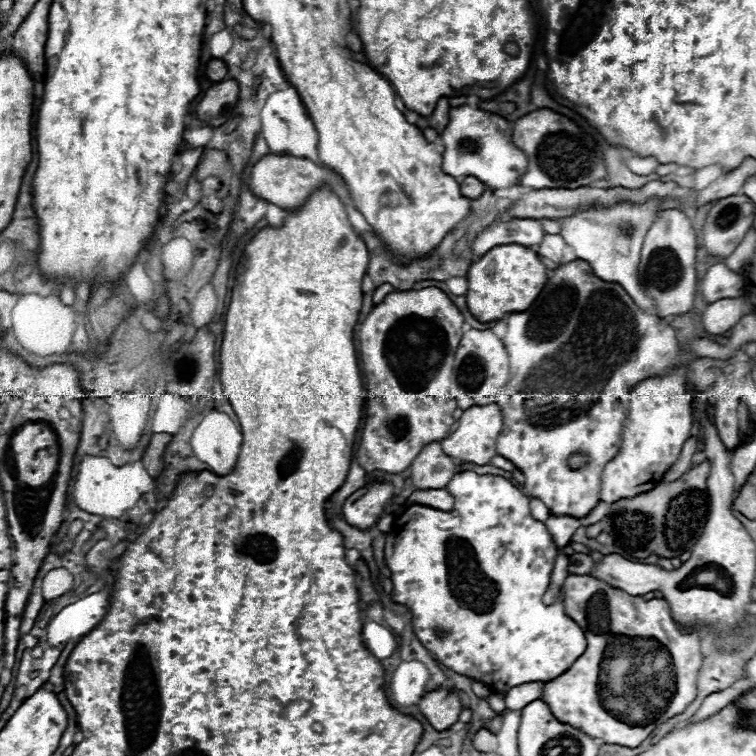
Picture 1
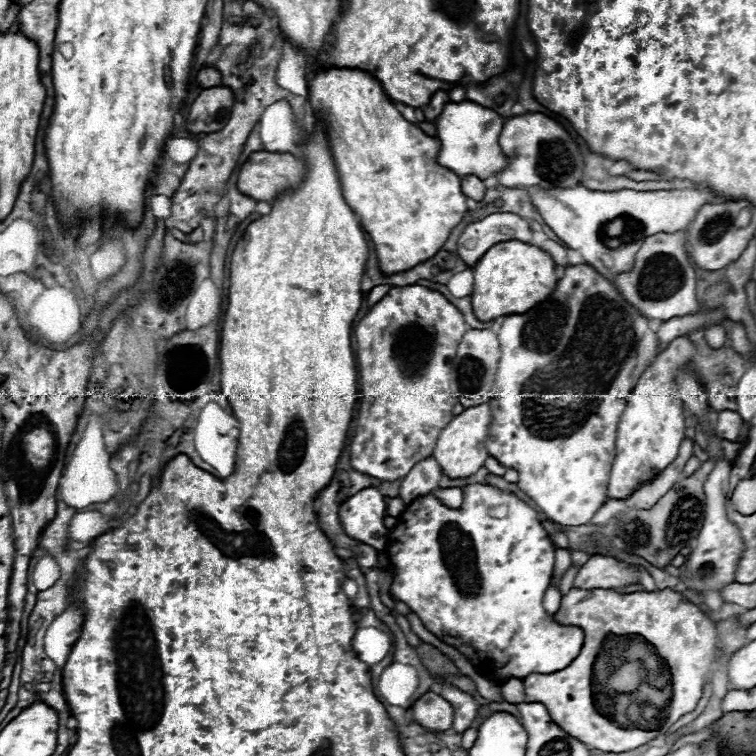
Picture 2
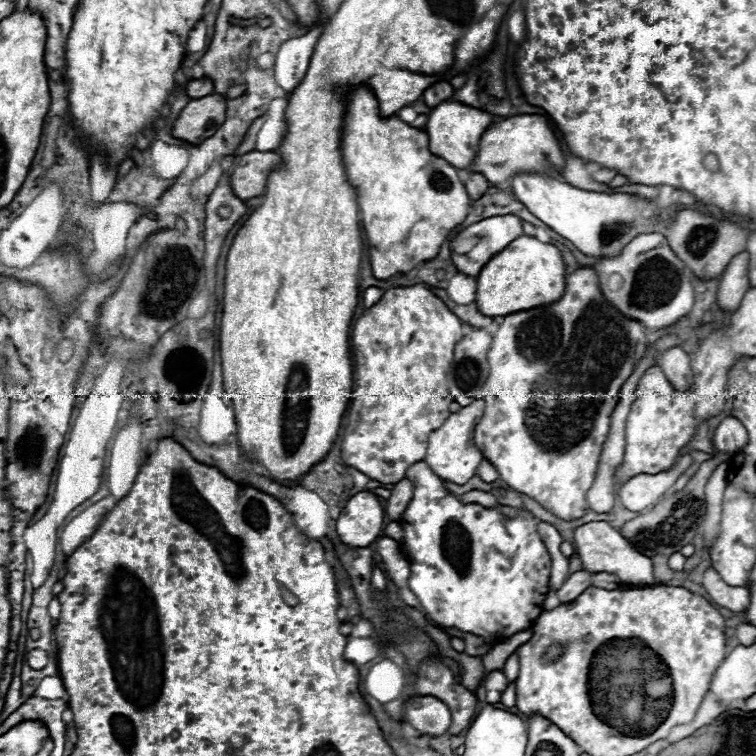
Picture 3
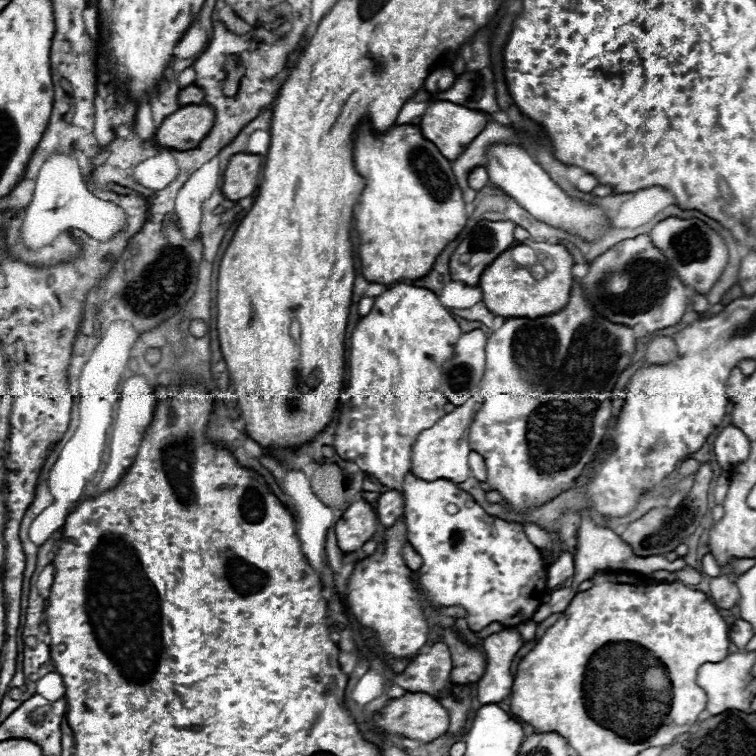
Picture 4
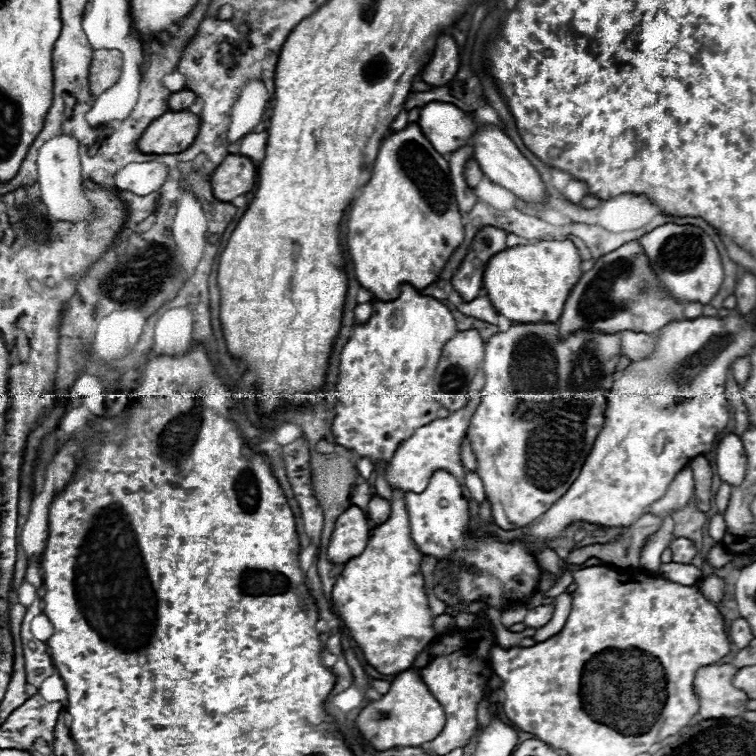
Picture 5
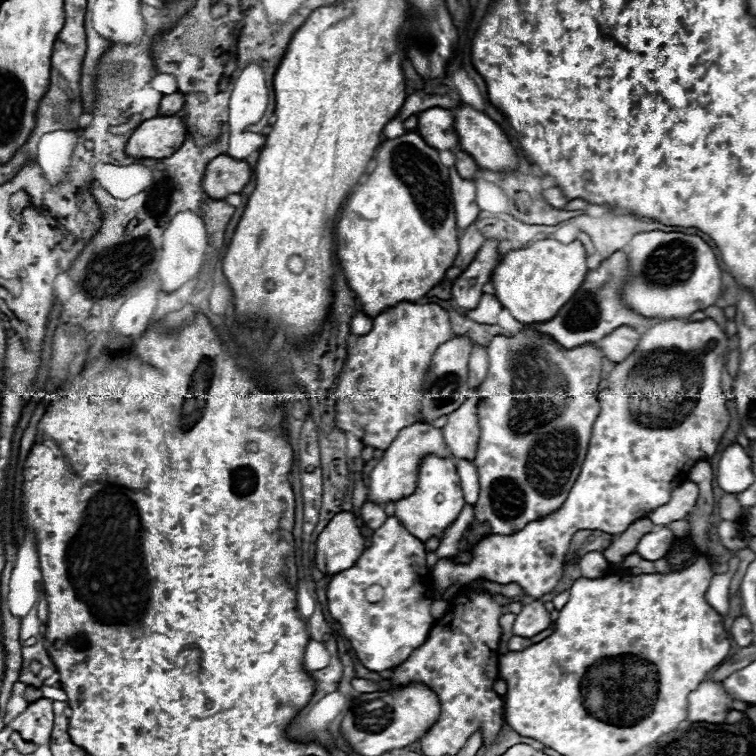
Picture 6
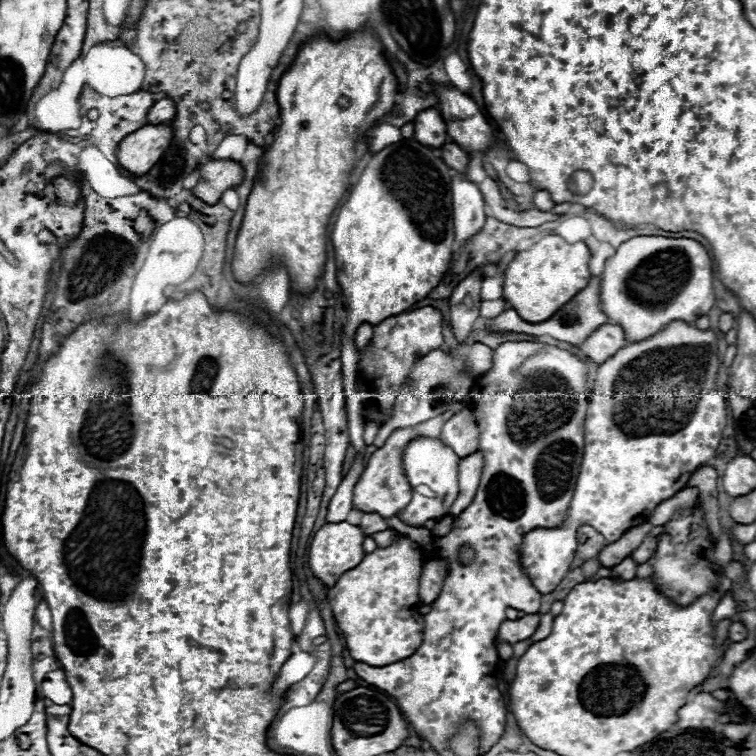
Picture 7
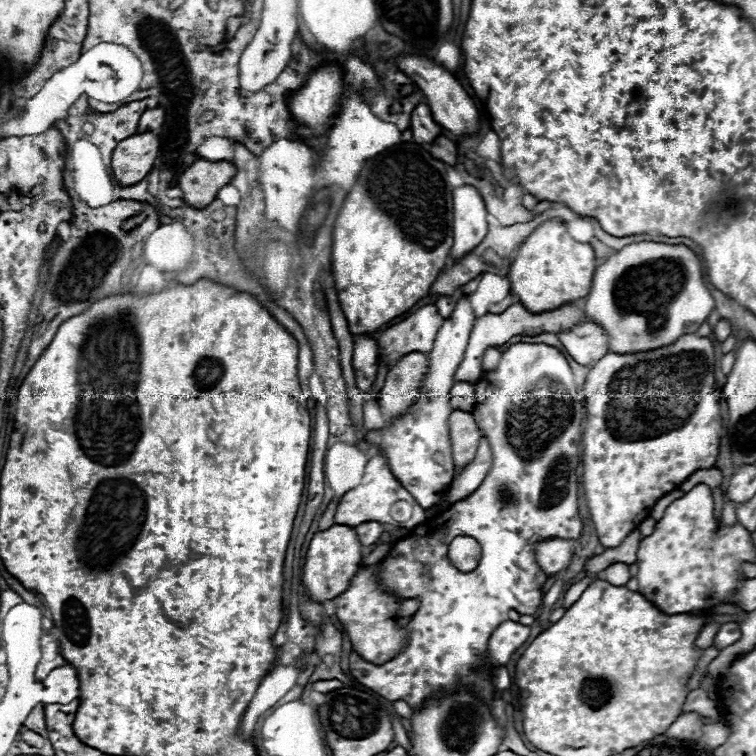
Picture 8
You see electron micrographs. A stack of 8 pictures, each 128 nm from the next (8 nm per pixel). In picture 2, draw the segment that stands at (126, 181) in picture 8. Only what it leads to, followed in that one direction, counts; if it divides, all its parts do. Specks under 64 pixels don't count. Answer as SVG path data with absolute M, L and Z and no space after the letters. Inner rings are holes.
M226 86L202 90L188 114L188 130L194 134L218 132L226 126L234 104L234 92Z

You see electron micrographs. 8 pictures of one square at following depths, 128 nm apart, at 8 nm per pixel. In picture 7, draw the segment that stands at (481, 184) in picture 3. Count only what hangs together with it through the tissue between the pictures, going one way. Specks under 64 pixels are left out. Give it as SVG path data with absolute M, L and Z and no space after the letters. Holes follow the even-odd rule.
M446 142L442 148L442 160L450 166L450 168L454 168L454 170L458 170L460 174L464 174L466 172L466 168L468 168L468 152L466 150L462 150L458 144L454 144L454 142Z

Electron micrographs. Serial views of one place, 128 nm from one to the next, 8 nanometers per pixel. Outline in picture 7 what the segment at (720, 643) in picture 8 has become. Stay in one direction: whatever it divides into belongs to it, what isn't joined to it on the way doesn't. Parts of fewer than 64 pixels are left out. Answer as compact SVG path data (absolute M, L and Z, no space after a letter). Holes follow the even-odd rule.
M732 622L732 624L730 624L730 630L728 630L728 638L730 638L732 642L742 642L742 640L746 640L746 638L748 638L746 626L744 626L742 622Z

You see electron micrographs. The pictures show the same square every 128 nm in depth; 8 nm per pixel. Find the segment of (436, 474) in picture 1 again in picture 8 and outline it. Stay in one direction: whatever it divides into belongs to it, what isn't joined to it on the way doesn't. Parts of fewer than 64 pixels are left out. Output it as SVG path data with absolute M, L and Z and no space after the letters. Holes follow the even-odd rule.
M370 520L370 522L362 522L362 524L356 526L358 538L360 538L360 542L362 542L364 546L376 544L378 538L380 538L380 534L382 534L382 530L384 530L384 524L374 522L374 520Z

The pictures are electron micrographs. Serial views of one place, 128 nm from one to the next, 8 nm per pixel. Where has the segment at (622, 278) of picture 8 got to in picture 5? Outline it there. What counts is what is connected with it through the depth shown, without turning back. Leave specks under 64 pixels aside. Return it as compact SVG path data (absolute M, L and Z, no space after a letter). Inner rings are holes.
M668 222L644 234L640 238L640 244L650 258L654 272L658 274L662 284L672 292L674 298L678 298L680 302L702 302L702 304L708 304L714 298L724 278L720 262L722 258L716 244L702 228Z

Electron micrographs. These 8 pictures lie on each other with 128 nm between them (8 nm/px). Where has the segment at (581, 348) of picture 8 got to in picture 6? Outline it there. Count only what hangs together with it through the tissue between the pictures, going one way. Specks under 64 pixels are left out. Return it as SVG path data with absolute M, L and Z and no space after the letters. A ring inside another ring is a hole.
M616 328L612 334L604 336L598 346L602 348L604 356L612 362L622 362L626 356L630 356L630 352L634 352L634 348L638 346L640 340L640 332L632 330L632 328Z

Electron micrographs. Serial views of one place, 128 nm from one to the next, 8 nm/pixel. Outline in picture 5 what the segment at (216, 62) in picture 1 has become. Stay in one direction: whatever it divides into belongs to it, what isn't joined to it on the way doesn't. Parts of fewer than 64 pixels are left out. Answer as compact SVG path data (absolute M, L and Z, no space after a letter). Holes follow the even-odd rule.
M180 90L180 92L174 92L174 94L170 96L168 106L170 106L170 110L180 112L180 110L190 108L194 102L196 102L196 94L194 94L194 92L190 92L190 90Z

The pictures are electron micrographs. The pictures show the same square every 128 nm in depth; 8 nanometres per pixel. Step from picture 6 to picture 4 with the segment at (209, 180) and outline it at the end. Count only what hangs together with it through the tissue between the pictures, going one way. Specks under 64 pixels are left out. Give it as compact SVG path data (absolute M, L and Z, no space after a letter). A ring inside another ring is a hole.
M234 154L224 172L222 192L230 200L252 196L258 188L262 170L262 156L258 154Z

